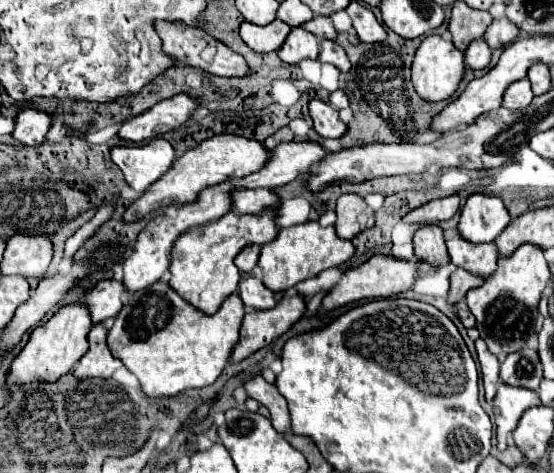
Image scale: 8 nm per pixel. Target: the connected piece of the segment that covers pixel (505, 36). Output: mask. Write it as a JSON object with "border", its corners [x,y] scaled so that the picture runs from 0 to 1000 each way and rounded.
{"border":[[[903,36],[903,40],[892,40],[888,53],[877,61],[874,82],[881,87],[888,104],[899,104],[899,99],[913,99],[924,87],[931,87],[935,70],[939,61],[924,44],[917,44],[913,36]]]}

